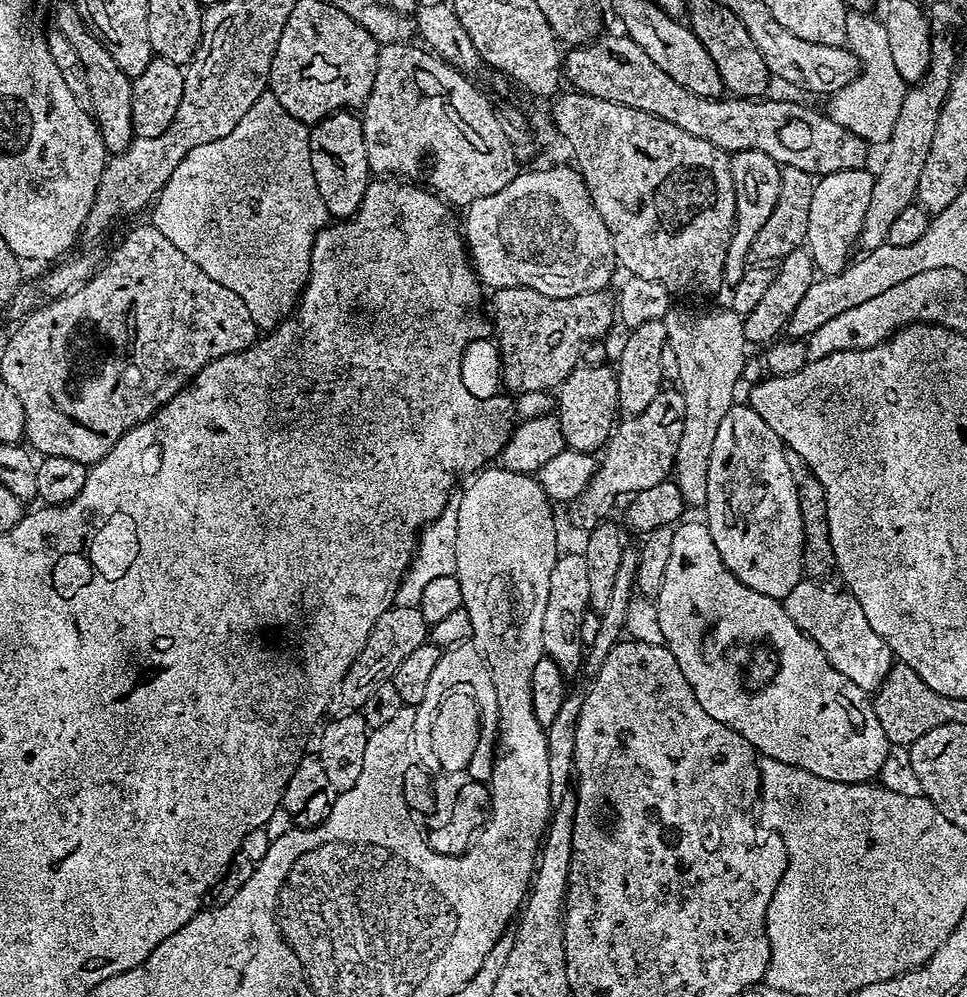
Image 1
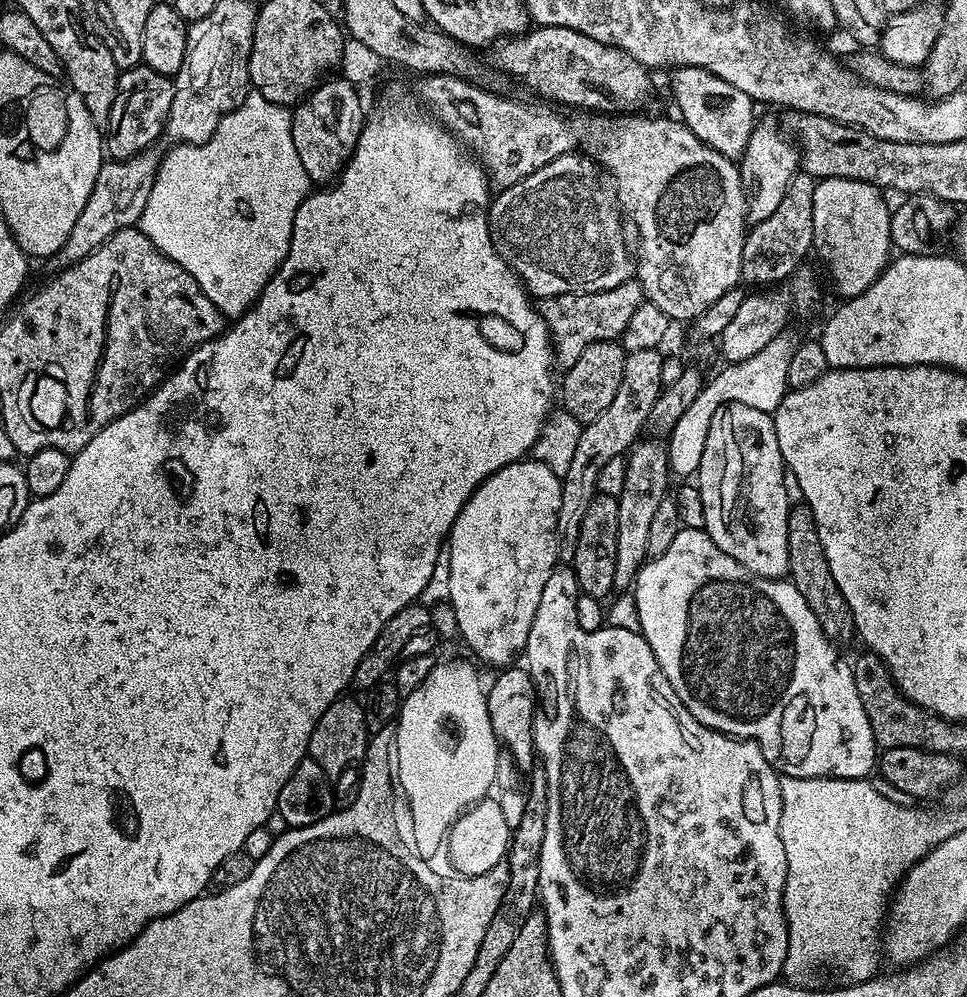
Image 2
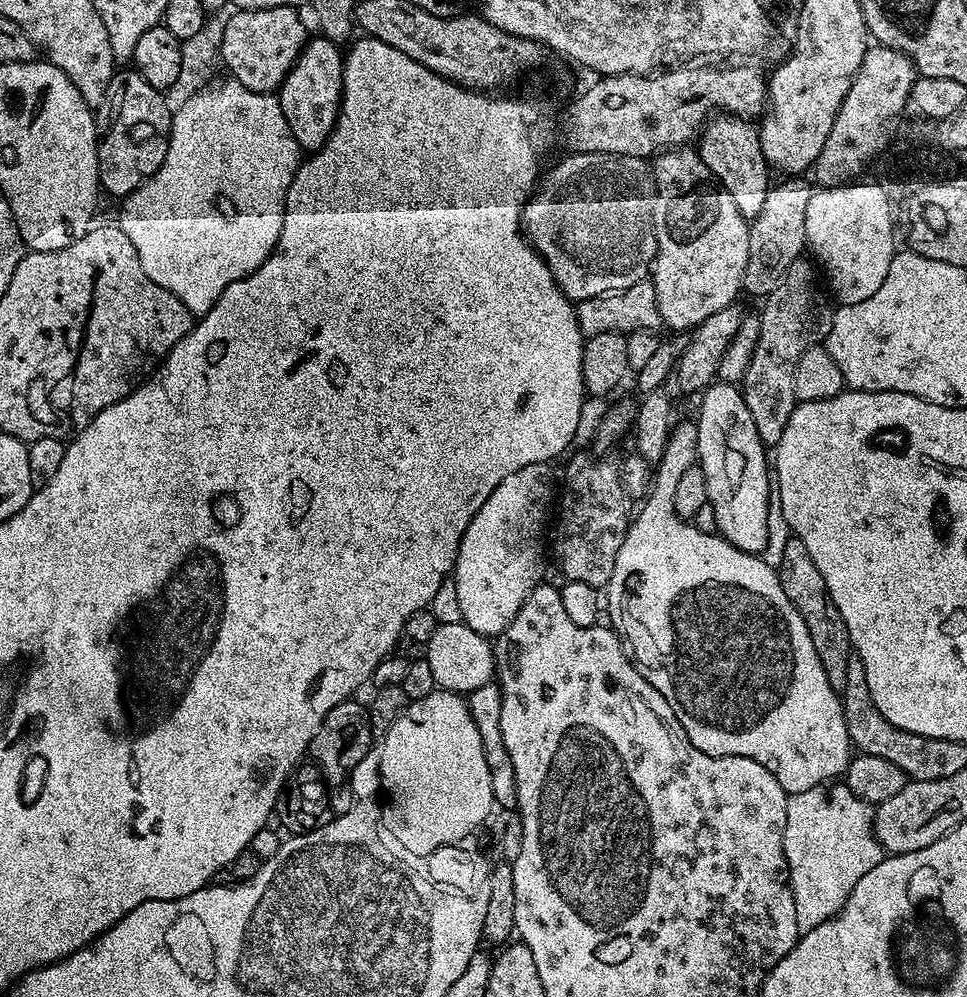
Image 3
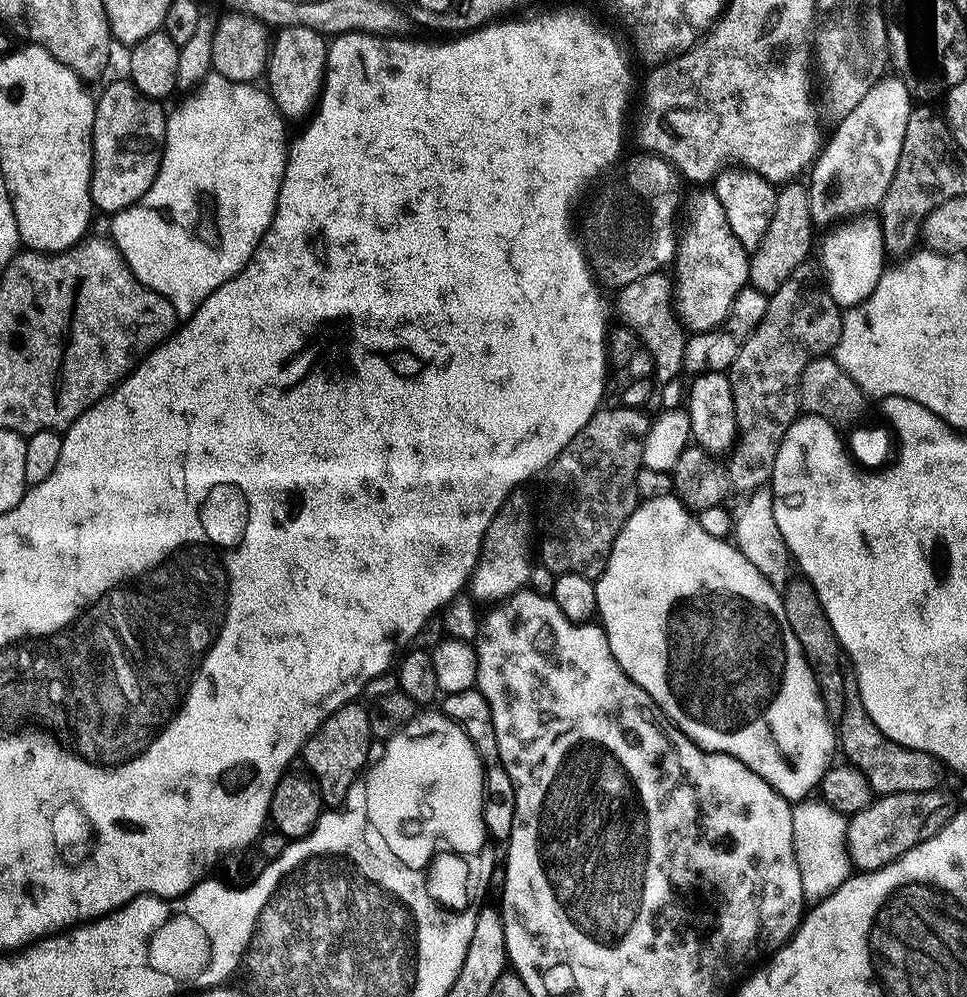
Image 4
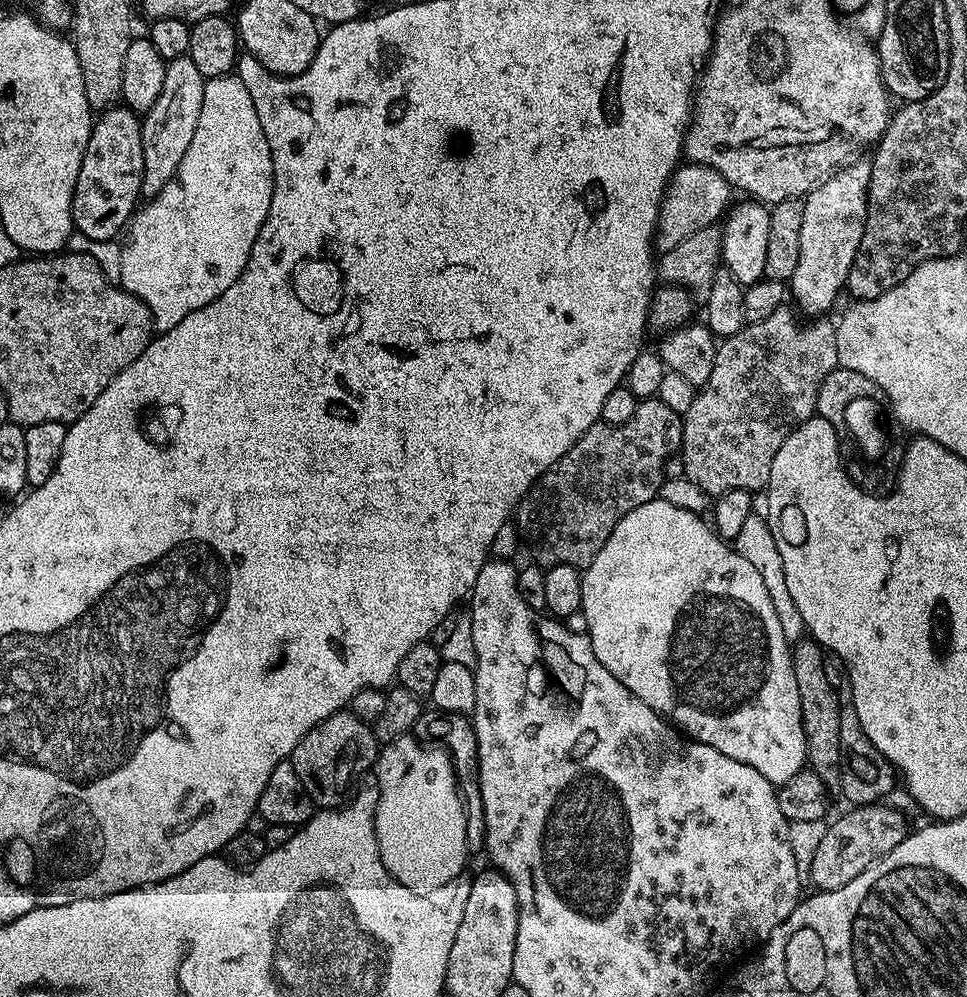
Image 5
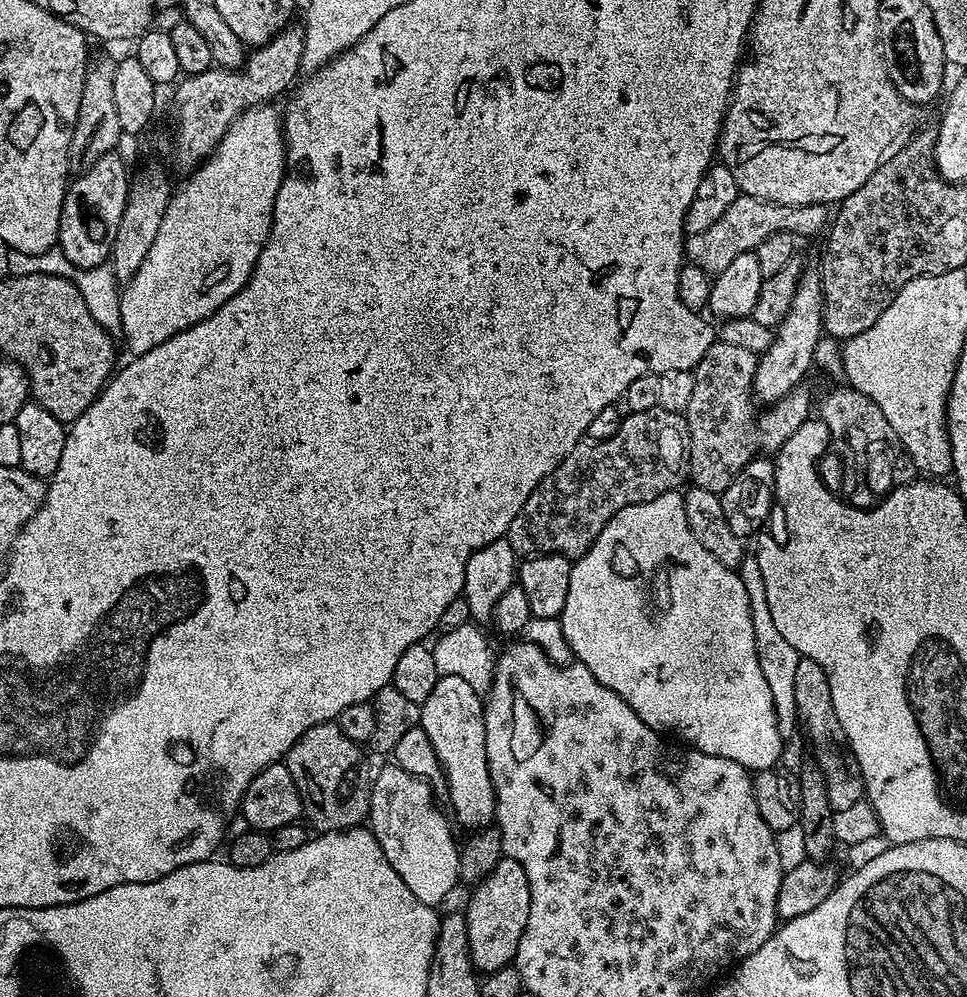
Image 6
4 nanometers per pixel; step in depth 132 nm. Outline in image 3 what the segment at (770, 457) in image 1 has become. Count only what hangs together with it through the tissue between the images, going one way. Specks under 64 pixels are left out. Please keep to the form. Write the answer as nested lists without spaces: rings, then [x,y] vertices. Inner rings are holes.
[[[713,382],[703,389],[700,400],[700,417],[695,417],[694,423],[696,425],[696,458],[698,466],[704,475],[704,485],[708,491],[708,505],[712,508],[712,517],[716,523],[715,531],[723,536],[725,540],[729,540],[733,546],[743,552],[751,552],[753,554],[763,553],[766,546],[766,538],[768,537],[768,497],[770,495],[770,456],[766,451],[764,440],[758,434],[758,426],[754,422],[754,418],[750,414],[750,410],[744,401],[743,391],[735,383],[721,383]]]

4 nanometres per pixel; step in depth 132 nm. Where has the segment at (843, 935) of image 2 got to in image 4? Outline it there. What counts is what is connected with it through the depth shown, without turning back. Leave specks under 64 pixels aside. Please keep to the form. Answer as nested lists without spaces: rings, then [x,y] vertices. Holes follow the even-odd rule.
[[[820,798],[801,800],[793,807],[794,854],[798,862],[798,874],[802,874],[805,901],[825,900],[853,875],[852,862],[848,859],[848,822],[849,817],[845,813],[831,808]]]

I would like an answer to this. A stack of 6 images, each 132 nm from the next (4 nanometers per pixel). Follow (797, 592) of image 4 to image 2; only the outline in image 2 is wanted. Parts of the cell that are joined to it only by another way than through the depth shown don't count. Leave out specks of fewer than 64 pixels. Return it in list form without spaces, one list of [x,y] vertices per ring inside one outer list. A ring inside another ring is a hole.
[[[806,506],[789,507],[788,521],[786,522],[786,554],[788,555],[787,579],[806,598],[806,606],[814,610],[818,618],[818,626],[827,634],[829,640],[853,639],[852,611],[848,603],[842,598],[834,578],[830,574],[830,566],[826,562],[826,554],[822,554],[822,542],[818,542],[818,530],[814,522],[814,514]]]

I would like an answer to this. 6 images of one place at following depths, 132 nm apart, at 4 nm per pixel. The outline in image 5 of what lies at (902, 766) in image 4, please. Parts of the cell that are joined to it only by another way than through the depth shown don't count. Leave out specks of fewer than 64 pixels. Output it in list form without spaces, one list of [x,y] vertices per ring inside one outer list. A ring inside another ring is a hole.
[[[829,655],[824,661],[824,669],[826,670],[826,678],[830,678],[830,682],[836,687],[836,693],[840,699],[840,782],[838,791],[849,800],[847,803],[852,806],[863,806],[883,801],[888,798],[884,796],[890,795],[892,787],[898,784],[898,773],[893,768],[892,763],[876,749],[874,742],[870,742],[870,738],[866,738],[866,734],[858,722],[858,714],[852,705],[852,688],[848,685],[846,665],[838,657]]]

